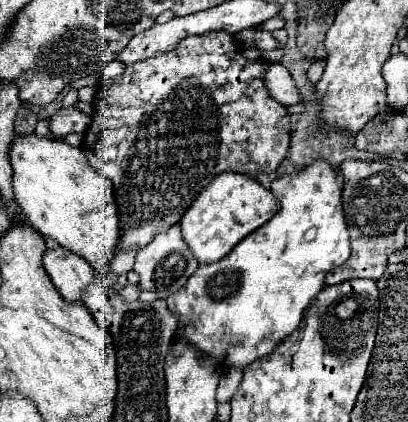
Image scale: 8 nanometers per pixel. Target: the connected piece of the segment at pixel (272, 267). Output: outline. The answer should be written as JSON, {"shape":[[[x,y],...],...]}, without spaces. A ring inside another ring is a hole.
{"shape":[[[313,162],[301,172],[285,174],[271,182],[271,192],[281,210],[261,228],[243,238],[233,252],[215,264],[199,264],[201,270],[187,280],[187,284],[167,298],[169,312],[177,318],[175,342],[185,342],[201,352],[207,352],[217,364],[225,368],[245,368],[257,358],[271,354],[285,342],[301,324],[309,302],[325,288],[325,276],[349,258],[349,232],[341,208],[343,178],[327,162]]]}

